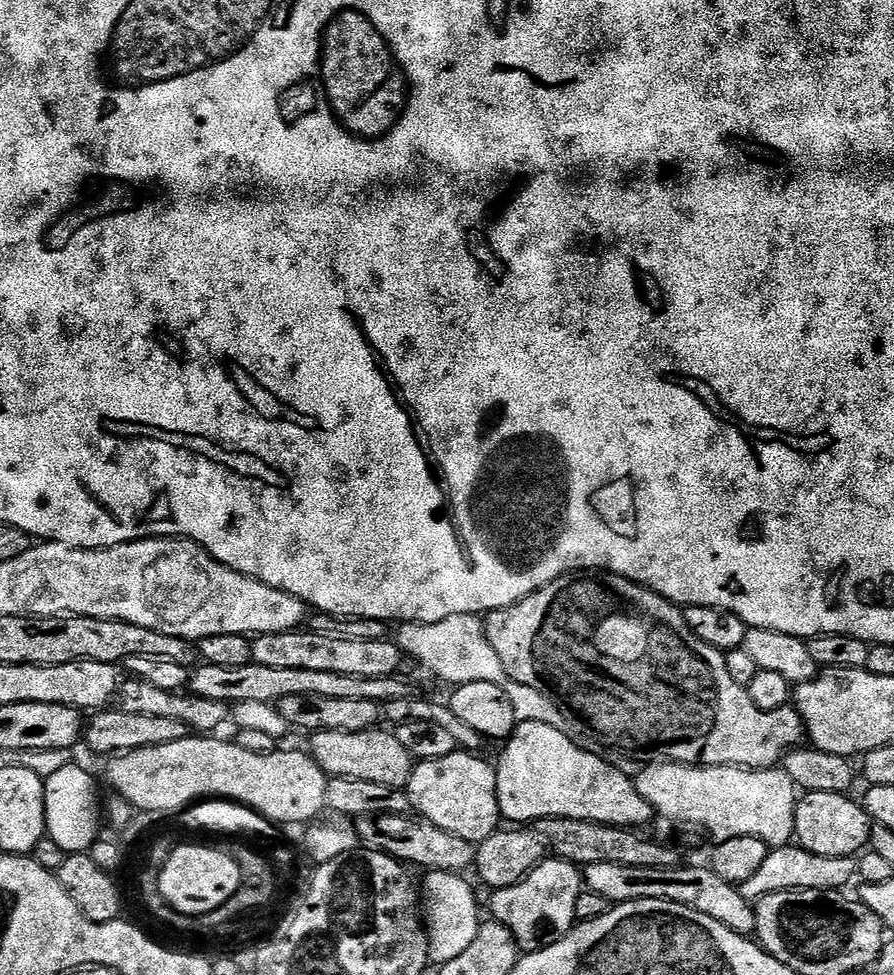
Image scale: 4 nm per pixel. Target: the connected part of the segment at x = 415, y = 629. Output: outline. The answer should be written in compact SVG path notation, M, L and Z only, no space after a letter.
M454 614L450 618L442 618L442 622L433 624L400 624L398 630L400 633L395 633L394 639L405 657L409 661L417 660L422 667L429 668L438 679L445 680L448 686L466 682L494 682L494 686L498 686L498 690L502 690L506 693L506 698L510 698L510 706L514 706L517 721L546 722L546 726L562 730L562 734L571 736L579 748L587 748L595 756L603 758L606 763L621 770L629 767L630 761L622 754L588 740L586 734L580 733L579 730L572 730L562 710L558 710L558 706L554 706L554 702L550 702L546 694L538 694L538 690L530 690L530 686L522 686L522 682L514 682L514 678L506 674L506 666L502 666L502 658L498 658L494 646L490 646L483 619L479 615Z

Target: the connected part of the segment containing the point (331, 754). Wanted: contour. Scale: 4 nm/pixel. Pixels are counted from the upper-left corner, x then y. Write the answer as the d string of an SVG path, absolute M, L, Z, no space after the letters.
M375 727L365 732L322 730L311 733L310 755L329 778L356 778L358 782L378 782L378 786L407 789L414 758L406 750L406 746L398 742L395 731L380 731L379 727Z

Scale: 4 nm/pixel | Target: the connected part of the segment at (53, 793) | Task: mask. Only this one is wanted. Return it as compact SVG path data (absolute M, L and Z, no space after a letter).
M64 764L44 776L44 801L46 802L46 836L61 847L66 854L84 854L101 839L102 800L96 780L76 764Z

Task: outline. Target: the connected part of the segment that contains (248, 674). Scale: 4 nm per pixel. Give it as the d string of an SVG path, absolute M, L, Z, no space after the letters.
M201 663L191 673L190 692L193 696L201 696L229 706L242 702L266 702L279 705L282 698L295 696L342 698L343 700L374 702L383 706L386 702L394 702L394 698L406 698L410 695L407 682L400 679L396 676L354 678L346 674L329 674L327 670L278 670L275 666L258 666L253 663L246 666L214 666Z

